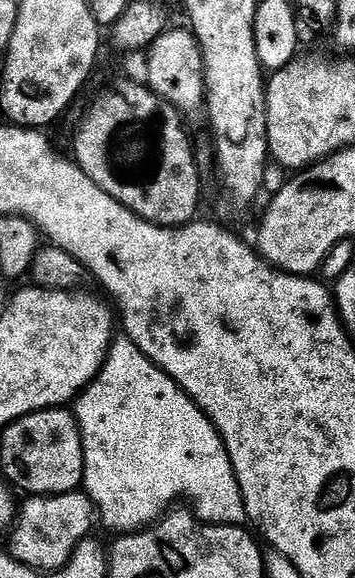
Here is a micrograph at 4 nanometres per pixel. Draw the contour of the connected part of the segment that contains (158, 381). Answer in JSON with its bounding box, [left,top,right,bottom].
[75,335,247,531]

